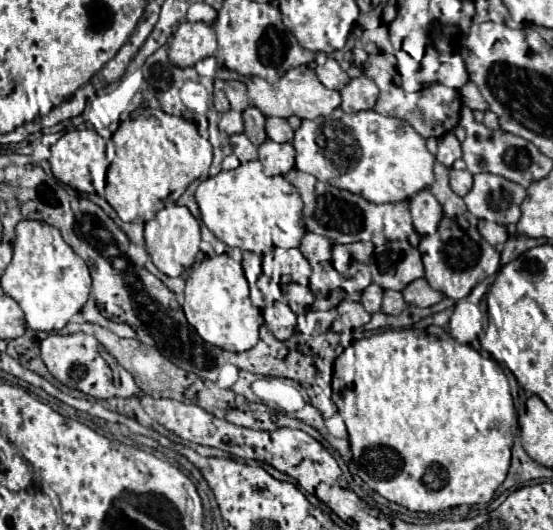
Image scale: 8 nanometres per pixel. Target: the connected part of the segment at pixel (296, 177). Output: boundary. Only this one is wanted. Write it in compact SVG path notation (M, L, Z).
M290 170L284 176L302 196L304 200L304 224L308 232L328 236L332 244L350 244L350 242L364 242L370 240L374 244L384 244L386 240L406 240L414 228L410 218L408 202L398 204L372 204L362 196L356 196L348 190L334 188L326 182L318 182L312 174L304 174L300 170Z

